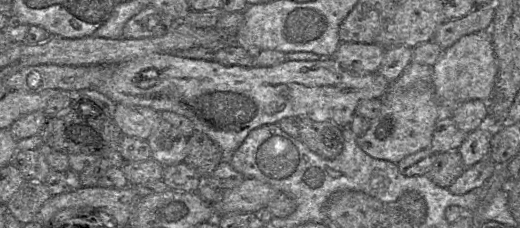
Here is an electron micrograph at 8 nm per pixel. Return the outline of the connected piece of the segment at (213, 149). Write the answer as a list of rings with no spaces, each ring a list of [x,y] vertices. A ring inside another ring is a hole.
[[[194,131],[188,137],[185,163],[200,178],[208,178],[215,168],[225,159],[220,147],[202,132]]]

